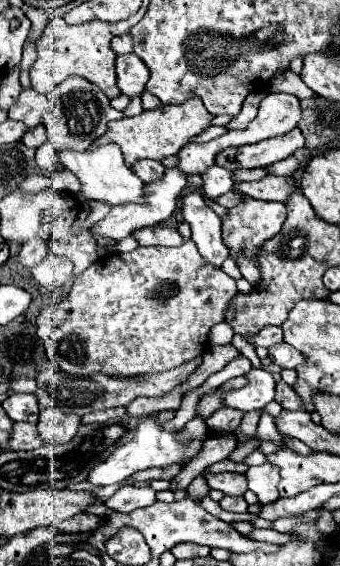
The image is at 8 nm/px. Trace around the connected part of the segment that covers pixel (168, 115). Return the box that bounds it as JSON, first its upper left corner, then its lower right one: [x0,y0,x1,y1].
[95,97,213,167]

